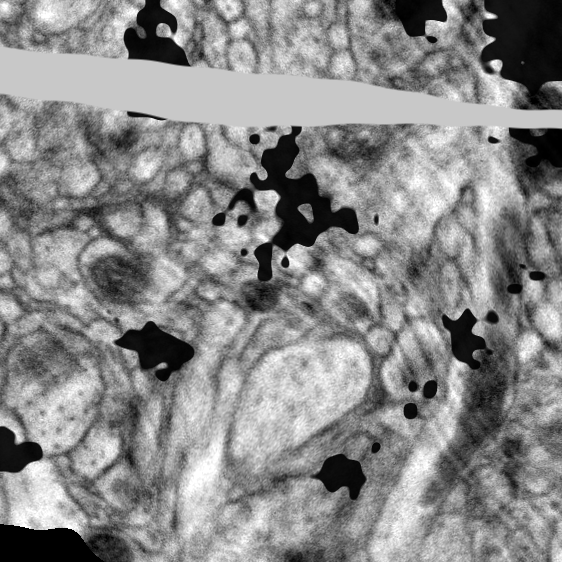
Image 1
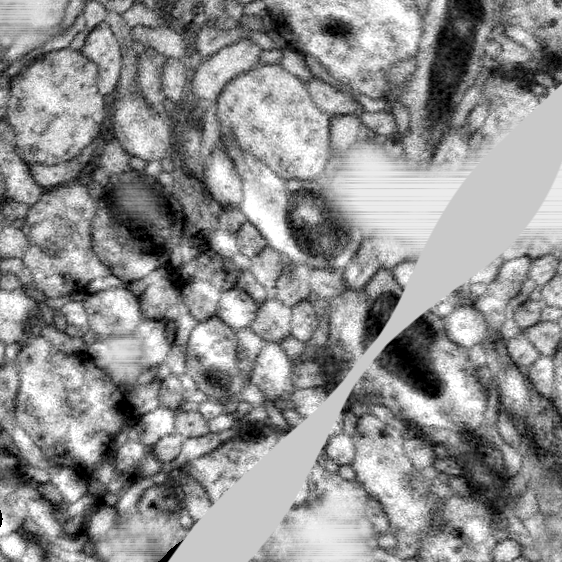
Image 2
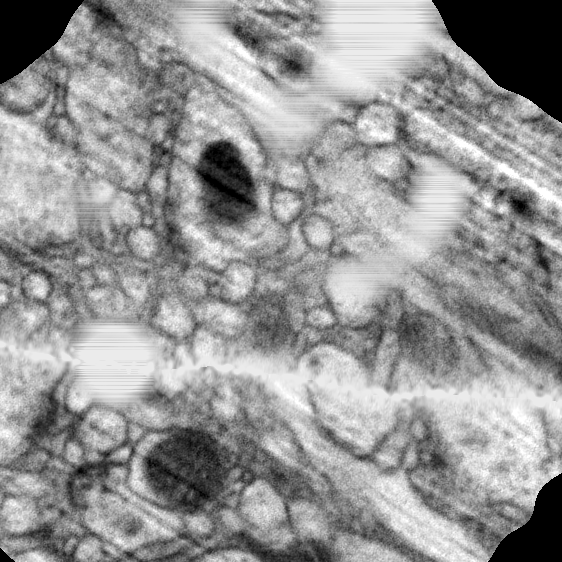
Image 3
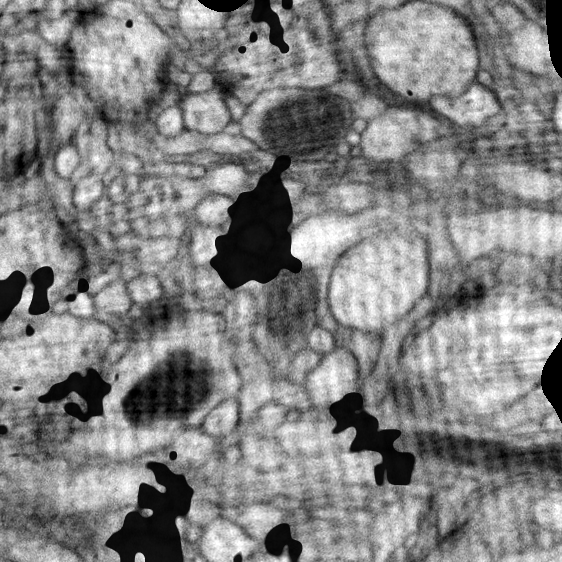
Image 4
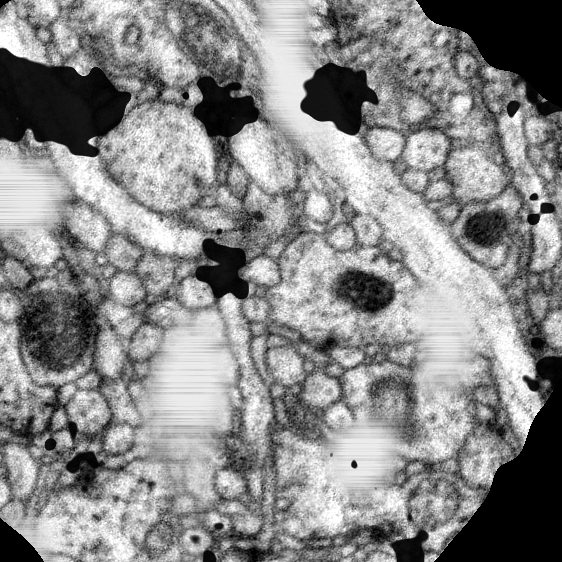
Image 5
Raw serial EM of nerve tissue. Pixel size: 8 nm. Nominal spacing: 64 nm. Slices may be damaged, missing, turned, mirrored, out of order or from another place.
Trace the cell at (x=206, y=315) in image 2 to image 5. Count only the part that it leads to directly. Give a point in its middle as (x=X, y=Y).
(x=148, y=341)

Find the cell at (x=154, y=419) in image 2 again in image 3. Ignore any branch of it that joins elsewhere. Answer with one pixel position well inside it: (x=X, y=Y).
(x=28, y=317)

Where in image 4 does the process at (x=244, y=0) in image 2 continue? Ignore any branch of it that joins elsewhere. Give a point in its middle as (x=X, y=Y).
(x=515, y=269)

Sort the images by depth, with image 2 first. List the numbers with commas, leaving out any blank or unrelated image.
2, 4, 3, 5, 1

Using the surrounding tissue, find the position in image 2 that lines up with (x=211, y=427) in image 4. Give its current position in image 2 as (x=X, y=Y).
(x=448, y=309)

